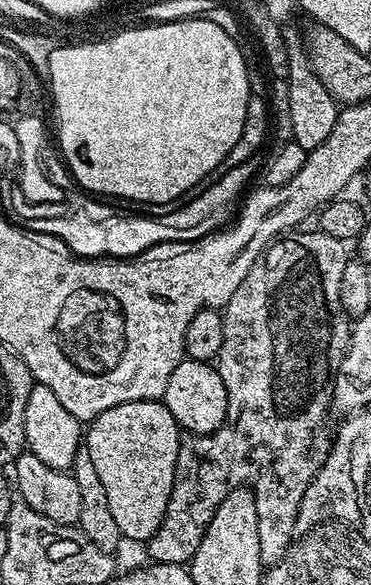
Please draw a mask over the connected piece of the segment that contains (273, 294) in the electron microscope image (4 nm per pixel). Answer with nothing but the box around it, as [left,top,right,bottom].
[147,231,351,567]

